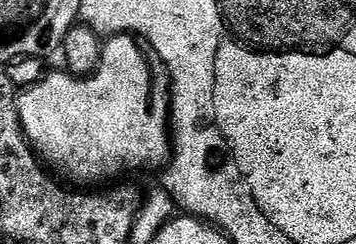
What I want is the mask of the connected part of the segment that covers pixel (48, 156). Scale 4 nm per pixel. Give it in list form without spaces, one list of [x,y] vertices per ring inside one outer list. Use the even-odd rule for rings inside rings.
[[[111,35],[105,40],[98,66],[85,77],[79,77],[59,69],[34,83],[26,92],[17,96],[18,117],[22,122],[22,134],[34,148],[43,164],[55,167],[59,176],[75,179],[75,184],[102,183],[122,175],[126,167],[138,171],[141,167],[165,164],[172,151],[170,123],[170,76],[162,60],[145,42],[135,36]]]

